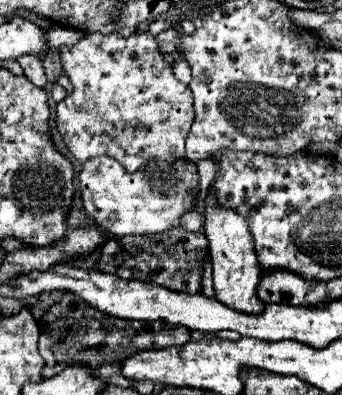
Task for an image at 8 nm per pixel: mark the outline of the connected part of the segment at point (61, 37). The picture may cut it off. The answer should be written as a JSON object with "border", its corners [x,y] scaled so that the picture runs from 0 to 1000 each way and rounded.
{"border":[[[149,66],[137,76],[137,101],[143,101],[143,116],[149,122],[173,122],[173,116],[213,116],[225,111],[249,86],[237,76],[219,76],[219,71],[190,71],[190,66]]]}

